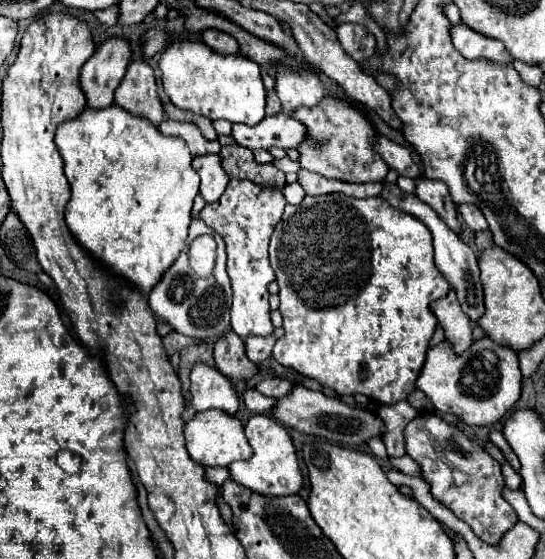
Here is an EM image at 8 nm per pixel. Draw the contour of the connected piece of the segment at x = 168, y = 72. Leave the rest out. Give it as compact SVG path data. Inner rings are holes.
M174 41L160 59L160 81L170 97L170 101L186 111L192 111L196 115L204 115L212 121L216 119L228 119L230 123L246 123L256 125L264 119L264 107L266 107L266 89L262 85L260 77L260 65L252 63L244 55L220 55L212 51L202 41Z

